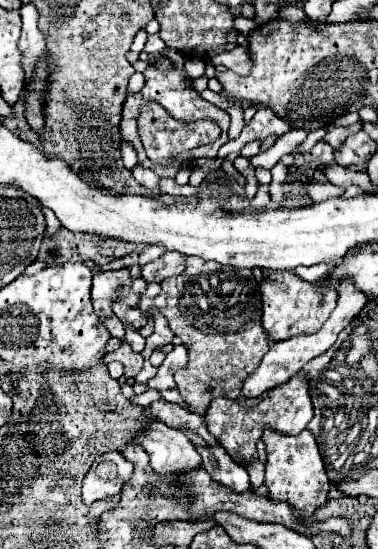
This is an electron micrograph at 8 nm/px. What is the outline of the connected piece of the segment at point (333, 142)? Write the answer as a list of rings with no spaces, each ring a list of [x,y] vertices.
[[[360,122],[360,124],[354,124],[354,126],[348,126],[348,128],[336,126],[336,128],[332,128],[332,130],[324,136],[324,142],[330,144],[334,150],[338,150],[338,148],[344,144],[344,140],[346,140],[350,134],[358,132],[360,128],[362,128],[362,122]]]

